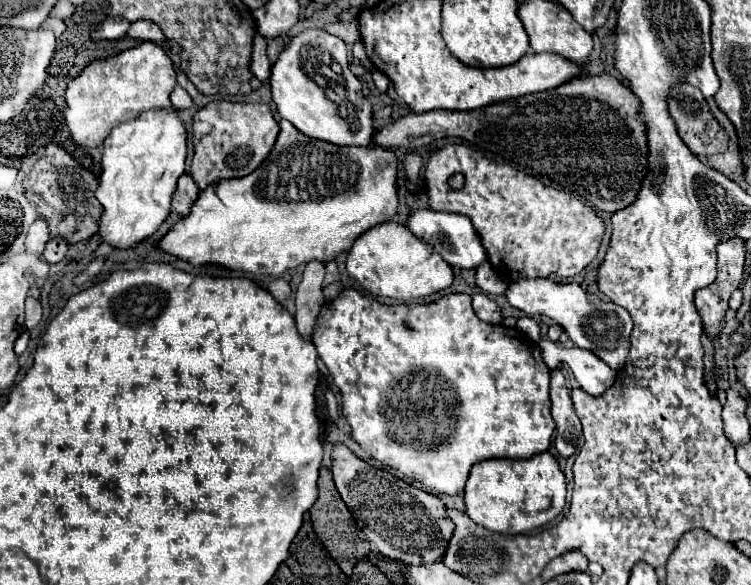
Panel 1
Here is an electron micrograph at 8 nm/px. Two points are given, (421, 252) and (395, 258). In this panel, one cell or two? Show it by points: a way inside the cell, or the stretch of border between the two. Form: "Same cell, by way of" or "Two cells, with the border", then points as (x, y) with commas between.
Same cell, by way of (417, 252)

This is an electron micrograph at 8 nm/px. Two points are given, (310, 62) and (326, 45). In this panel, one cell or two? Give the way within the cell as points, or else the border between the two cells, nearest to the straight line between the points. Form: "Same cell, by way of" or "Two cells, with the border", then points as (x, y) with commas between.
Same cell, by way of (315, 52)

